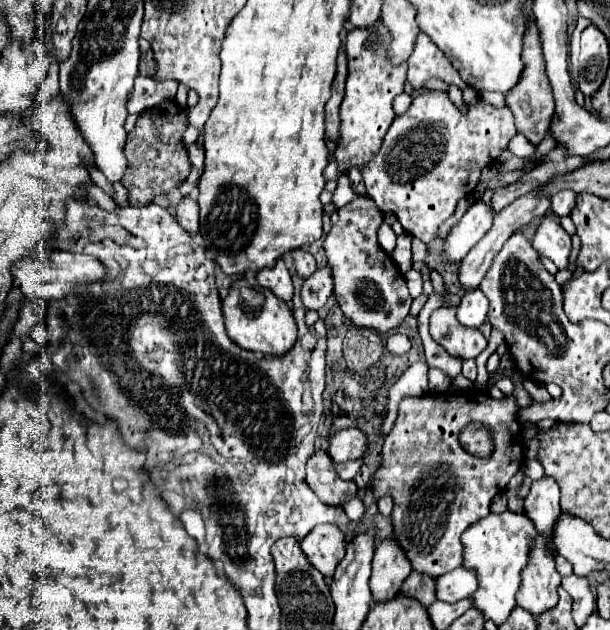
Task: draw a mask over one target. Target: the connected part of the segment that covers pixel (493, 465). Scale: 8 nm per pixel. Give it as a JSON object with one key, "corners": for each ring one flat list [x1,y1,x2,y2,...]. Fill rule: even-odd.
{"corners":[[464,390,458,392,458,396,454,396,454,392,444,394,430,392,422,398,412,396,402,398,394,428,384,440,382,466,374,474,374,490,378,498,382,498,384,494,390,494,394,498,394,510,392,510,394,536,402,544,402,548,406,548,406,554,410,556,412,568,416,572,426,572,438,578,462,566,464,562,464,546,460,540,462,532,480,518,488,516,492,498,506,490,506,484,518,472,520,462,524,460,516,412,518,404,514,396,506,396,506,400,498,402,490,398,488,392,484,390],[470,424,480,424,488,428,494,442,494,450,490,456,486,458,472,456,462,448,458,436,460,430]]}

